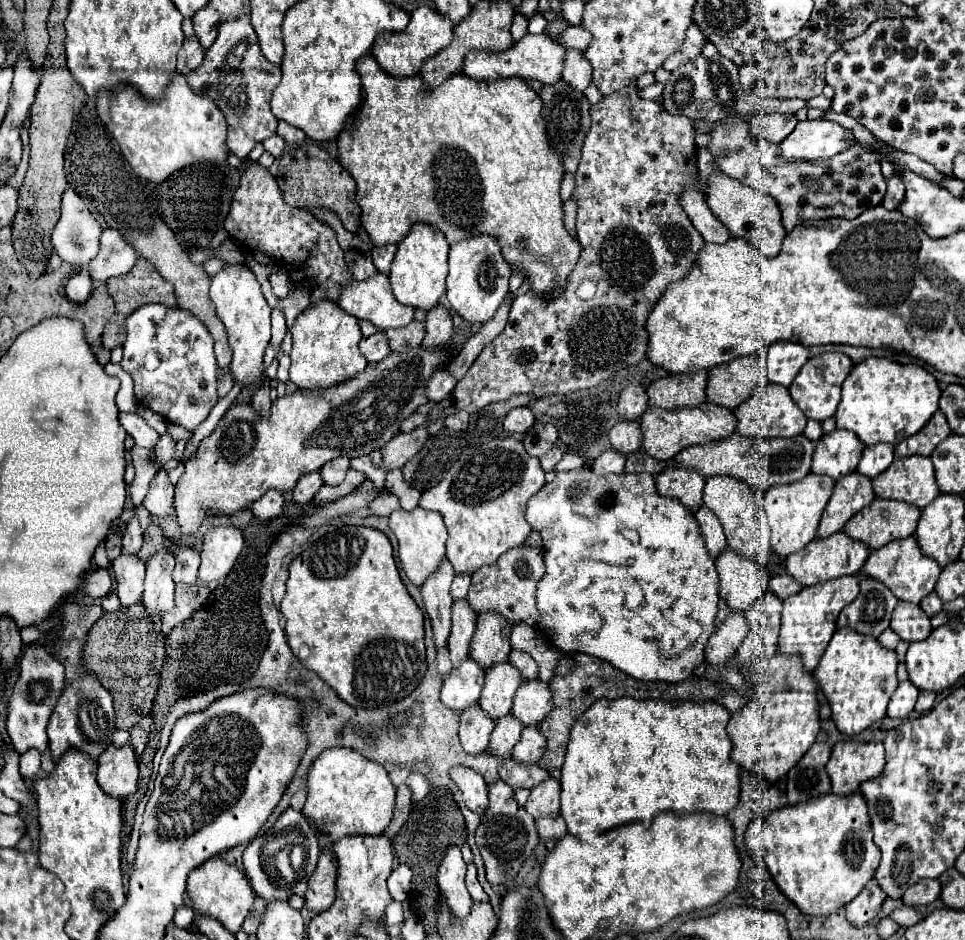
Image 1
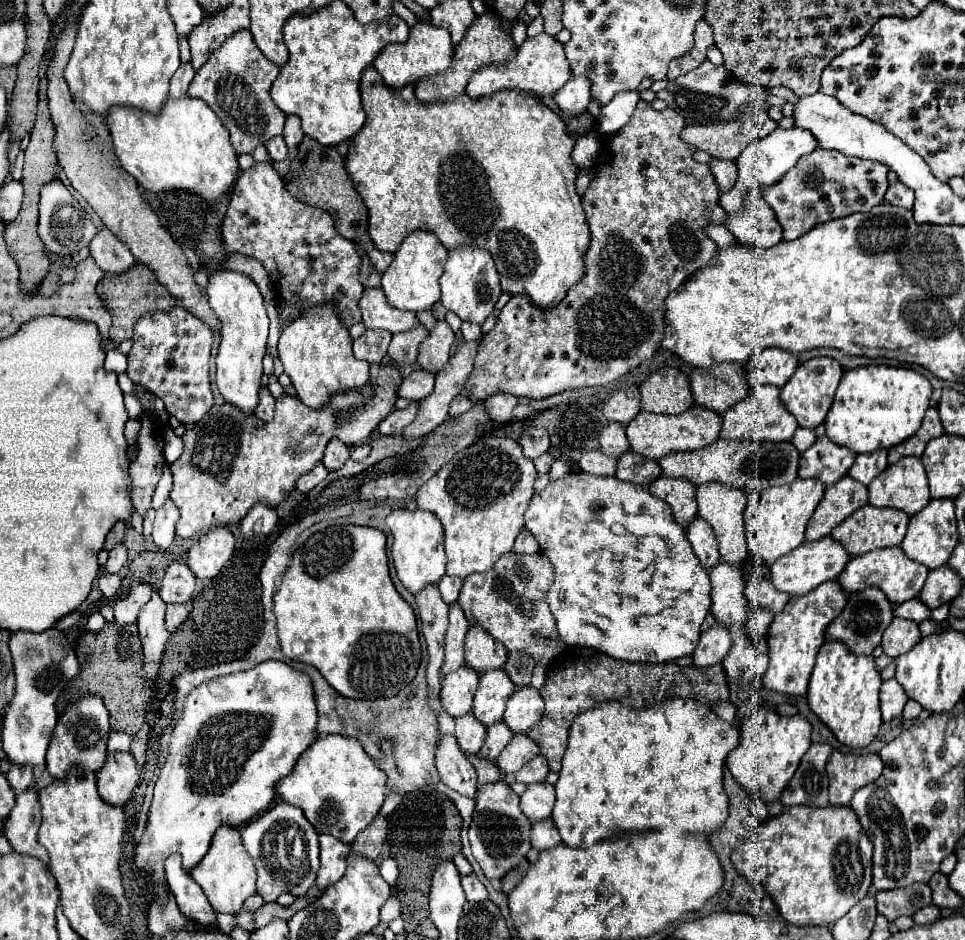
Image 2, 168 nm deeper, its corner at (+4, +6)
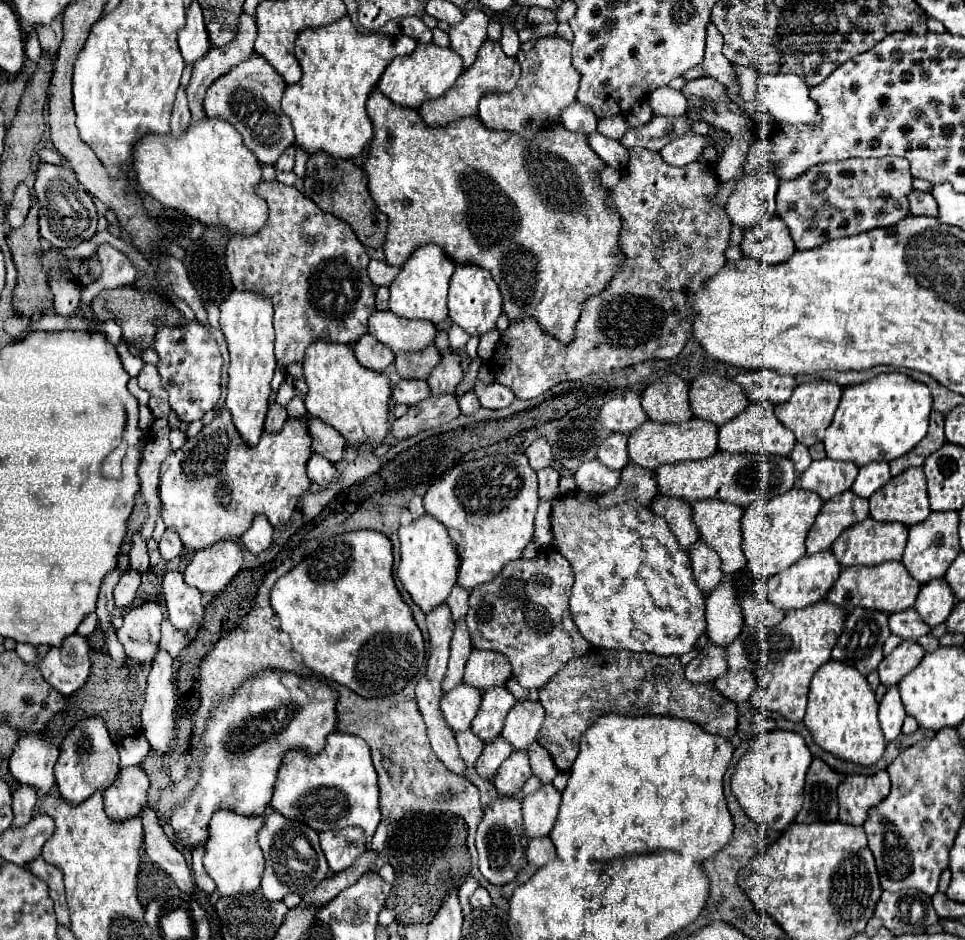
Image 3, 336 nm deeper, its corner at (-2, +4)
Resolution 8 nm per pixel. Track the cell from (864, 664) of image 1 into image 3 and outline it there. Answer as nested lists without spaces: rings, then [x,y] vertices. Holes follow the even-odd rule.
[[[828,660],[824,666],[820,666],[810,682],[804,724],[810,730],[814,744],[844,762],[874,766],[884,754],[886,740],[880,732],[878,702],[874,692],[860,672],[854,668],[842,668],[842,664],[836,664],[834,660]]]

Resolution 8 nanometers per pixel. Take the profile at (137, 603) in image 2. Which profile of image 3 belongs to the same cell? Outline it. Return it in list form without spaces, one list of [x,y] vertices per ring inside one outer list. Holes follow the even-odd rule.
[[[146,602],[124,616],[124,626],[116,630],[116,636],[132,662],[136,664],[154,662],[160,642],[162,620],[164,616],[156,602]]]

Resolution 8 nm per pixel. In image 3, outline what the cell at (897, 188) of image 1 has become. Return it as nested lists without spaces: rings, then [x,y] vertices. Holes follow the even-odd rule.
[[[914,190],[912,196],[910,196],[910,214],[912,216],[932,216],[932,218],[936,218],[938,204],[936,204],[934,196]]]

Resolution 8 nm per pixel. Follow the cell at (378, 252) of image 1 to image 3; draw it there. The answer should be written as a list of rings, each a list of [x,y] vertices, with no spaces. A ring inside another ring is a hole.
[[[370,260],[368,264],[368,276],[376,286],[390,286],[392,280],[398,276],[398,270],[400,268],[392,268],[390,264],[380,260]]]

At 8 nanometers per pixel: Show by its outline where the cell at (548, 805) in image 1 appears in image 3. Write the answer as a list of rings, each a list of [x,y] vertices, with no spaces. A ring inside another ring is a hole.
[[[544,784],[530,796],[522,798],[522,818],[524,818],[524,836],[540,838],[548,836],[554,820],[558,816],[560,792],[552,784]]]

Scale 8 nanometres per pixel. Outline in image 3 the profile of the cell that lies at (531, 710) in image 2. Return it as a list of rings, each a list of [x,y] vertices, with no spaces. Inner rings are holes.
[[[516,702],[516,706],[508,712],[502,738],[510,742],[514,750],[528,750],[532,742],[536,742],[536,734],[540,732],[544,722],[544,708],[540,702]]]

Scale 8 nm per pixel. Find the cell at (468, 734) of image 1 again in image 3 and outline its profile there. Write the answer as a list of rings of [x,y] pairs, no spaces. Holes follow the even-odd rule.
[[[472,730],[458,732],[456,734],[456,742],[458,742],[460,758],[466,762],[466,766],[474,766],[474,762],[478,760],[478,756],[484,750],[484,742]]]

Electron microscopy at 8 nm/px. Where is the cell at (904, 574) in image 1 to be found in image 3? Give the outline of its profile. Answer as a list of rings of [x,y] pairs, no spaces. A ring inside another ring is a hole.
[[[888,562],[888,564],[878,564],[876,568],[842,568],[838,580],[826,594],[826,600],[842,608],[862,606],[862,608],[894,614],[910,608],[918,592],[920,592],[920,584],[916,584],[916,580],[908,576],[908,570],[904,568],[904,564]]]

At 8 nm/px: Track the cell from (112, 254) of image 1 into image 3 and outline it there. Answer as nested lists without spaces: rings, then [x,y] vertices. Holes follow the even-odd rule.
[[[100,244],[96,252],[100,264],[102,264],[102,276],[81,289],[81,301],[85,305],[90,305],[92,300],[104,288],[120,288],[120,286],[130,286],[136,280],[136,268],[128,260],[126,254],[116,250],[110,244]]]

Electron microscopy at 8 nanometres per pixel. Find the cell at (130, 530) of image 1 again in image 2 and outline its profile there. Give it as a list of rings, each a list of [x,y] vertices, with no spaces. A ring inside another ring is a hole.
[[[118,542],[112,550],[110,550],[110,558],[106,562],[106,572],[114,574],[114,572],[120,572],[120,568],[126,564],[126,556],[128,556],[128,550],[124,546],[124,542]]]

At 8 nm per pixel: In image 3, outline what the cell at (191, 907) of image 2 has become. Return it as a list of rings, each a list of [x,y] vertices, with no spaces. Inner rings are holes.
[[[152,808],[142,810],[140,814],[144,822],[144,850],[150,856],[154,864],[158,864],[170,878],[176,882],[176,886],[184,892],[194,892],[194,882],[192,882],[192,870],[186,864],[182,852],[178,852],[172,842],[168,840],[164,828],[158,822],[158,816]]]

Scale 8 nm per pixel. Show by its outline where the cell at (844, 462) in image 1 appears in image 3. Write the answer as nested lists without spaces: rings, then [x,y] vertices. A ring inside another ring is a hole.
[[[824,458],[810,464],[804,476],[800,476],[800,486],[808,492],[816,492],[824,502],[828,502],[836,494],[850,490],[856,480],[856,474],[856,464],[844,464]]]

